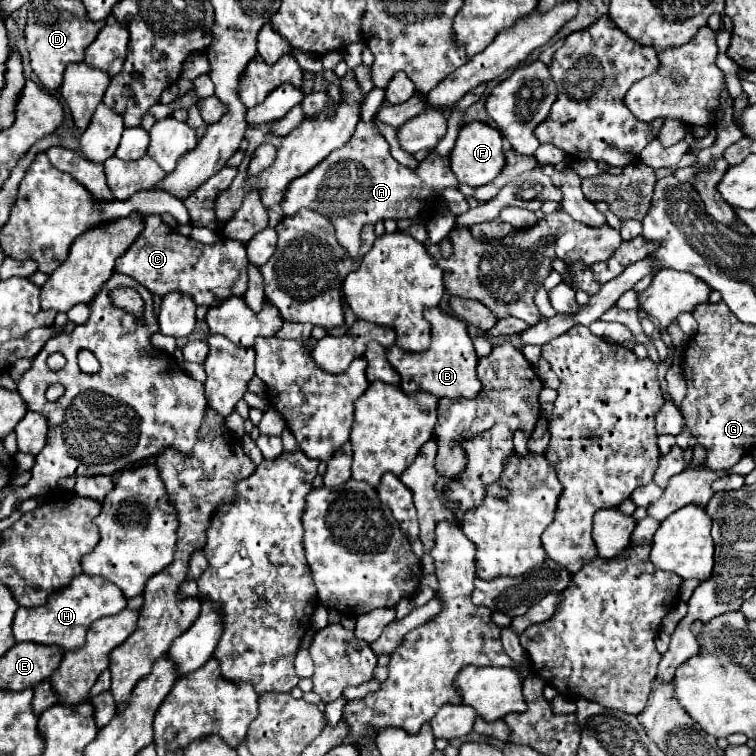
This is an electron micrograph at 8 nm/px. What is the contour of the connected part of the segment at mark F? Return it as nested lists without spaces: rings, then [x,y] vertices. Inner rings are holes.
[[[472,121],[472,123],[462,125],[458,139],[456,139],[456,145],[450,151],[450,167],[460,183],[466,183],[470,187],[486,185],[502,173],[504,165],[506,165],[504,137],[500,135],[498,129],[490,127],[488,123],[480,123],[480,121]]]

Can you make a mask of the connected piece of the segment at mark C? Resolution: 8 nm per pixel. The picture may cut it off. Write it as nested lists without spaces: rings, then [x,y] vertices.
[[[160,215],[144,217],[144,231],[138,239],[116,259],[116,273],[130,275],[144,285],[152,295],[164,297],[168,293],[184,293],[194,299],[196,305],[214,307],[230,297],[242,297],[248,287],[248,259],[244,255],[244,243],[232,243],[220,239],[214,245],[198,243],[192,237],[178,235],[168,227]]]

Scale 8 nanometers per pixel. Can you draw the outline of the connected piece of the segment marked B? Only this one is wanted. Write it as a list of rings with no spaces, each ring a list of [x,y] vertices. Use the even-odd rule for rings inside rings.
[[[438,307],[424,311],[424,319],[432,325],[432,343],[430,343],[428,351],[424,351],[420,355],[412,355],[408,351],[400,351],[400,347],[396,347],[396,345],[386,349],[388,363],[402,377],[400,389],[408,395],[424,391],[424,393],[430,393],[438,399],[442,399],[442,397],[448,397],[454,401],[456,399],[476,399],[476,395],[482,389],[480,379],[476,375],[478,357],[476,357],[474,345],[468,337],[464,321],[456,319],[450,313],[440,311]]]

